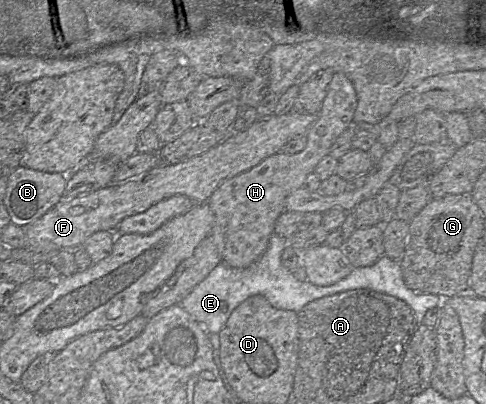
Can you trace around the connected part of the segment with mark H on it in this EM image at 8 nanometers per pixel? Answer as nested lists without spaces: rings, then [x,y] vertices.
[[[335,72],[328,84],[317,119],[306,134],[305,148],[296,154],[276,153],[250,170],[223,181],[207,201],[214,216],[210,236],[222,256],[222,262],[233,268],[246,268],[266,252],[274,225],[284,212],[287,197],[302,187],[306,177],[327,155],[335,140],[353,123],[357,96],[352,82]]]

